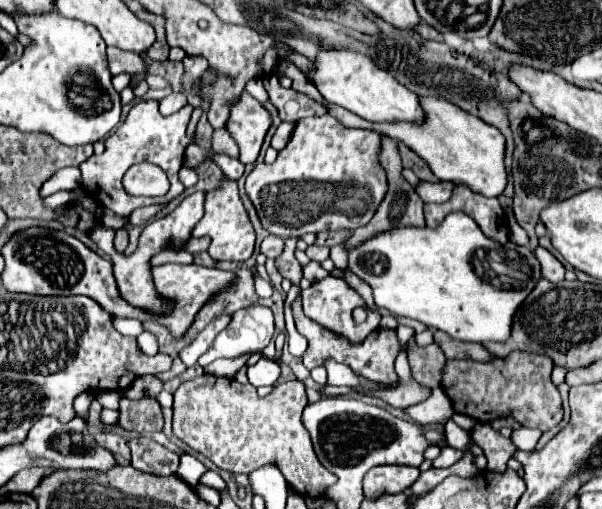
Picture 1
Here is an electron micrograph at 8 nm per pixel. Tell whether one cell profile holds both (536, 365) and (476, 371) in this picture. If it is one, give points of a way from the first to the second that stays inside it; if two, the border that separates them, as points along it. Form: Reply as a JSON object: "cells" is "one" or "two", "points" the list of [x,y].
{"cells":"one","points":[[504,369]]}

